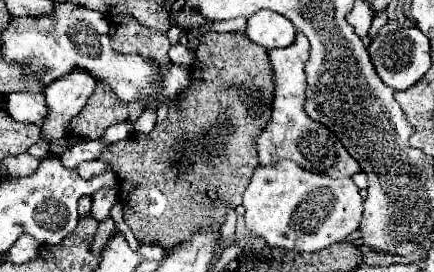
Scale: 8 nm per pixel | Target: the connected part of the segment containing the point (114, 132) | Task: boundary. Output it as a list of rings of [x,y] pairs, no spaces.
[[[114,124],[104,132],[104,140],[108,142],[118,142],[118,140],[126,140],[126,136],[130,136],[134,132],[132,124]]]

